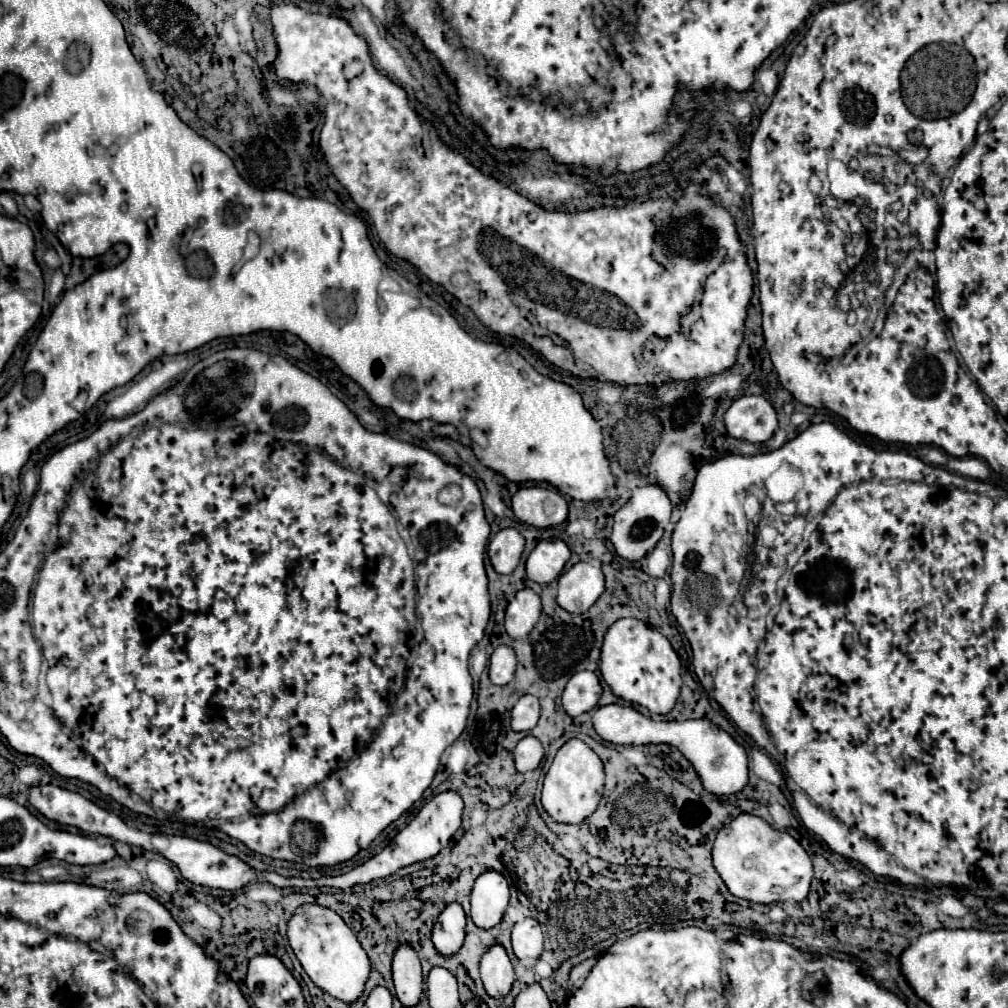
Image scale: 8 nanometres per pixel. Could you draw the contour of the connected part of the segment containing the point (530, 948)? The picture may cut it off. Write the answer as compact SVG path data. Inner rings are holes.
M527 917L515 923L511 931L511 939L513 939L515 955L525 963L535 961L543 951L543 931L537 919Z

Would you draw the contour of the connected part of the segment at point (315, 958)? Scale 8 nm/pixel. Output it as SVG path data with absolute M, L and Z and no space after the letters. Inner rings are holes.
M317 903L305 905L303 911L295 913L287 923L289 945L301 961L305 973L313 979L317 987L329 995L353 1003L365 989L365 981L371 971L371 963L355 933L345 925L345 921L331 909Z

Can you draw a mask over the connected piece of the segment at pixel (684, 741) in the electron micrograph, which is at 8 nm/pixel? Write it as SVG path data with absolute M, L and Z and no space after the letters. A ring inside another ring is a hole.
M605 705L597 707L593 715L593 727L599 737L615 745L647 745L647 743L667 743L677 747L695 767L701 777L703 787L713 795L739 793L749 781L747 753L735 743L735 739L711 723L709 719L689 719L689 721L653 721L645 717L631 705Z

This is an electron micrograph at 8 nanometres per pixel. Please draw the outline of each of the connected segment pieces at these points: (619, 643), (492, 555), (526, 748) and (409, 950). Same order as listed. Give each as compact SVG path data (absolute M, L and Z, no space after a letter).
M633 617L619 619L607 629L601 647L601 675L617 697L661 715L673 709L683 685L681 661L667 637Z
M513 527L501 529L489 541L487 555L489 555L489 561L491 561L493 569L501 575L513 573L513 569L517 567L517 563L521 559L523 547L525 547L525 539L517 529L513 529Z
M527 735L527 737L523 737L523 739L517 743L513 755L515 755L515 767L517 767L519 773L533 771L533 769L537 769L537 765L539 765L541 759L543 759L541 741L535 739L533 735Z
M399 943L393 955L393 981L399 1001L405 1007L415 1005L419 1001L423 975L417 951L409 943Z

